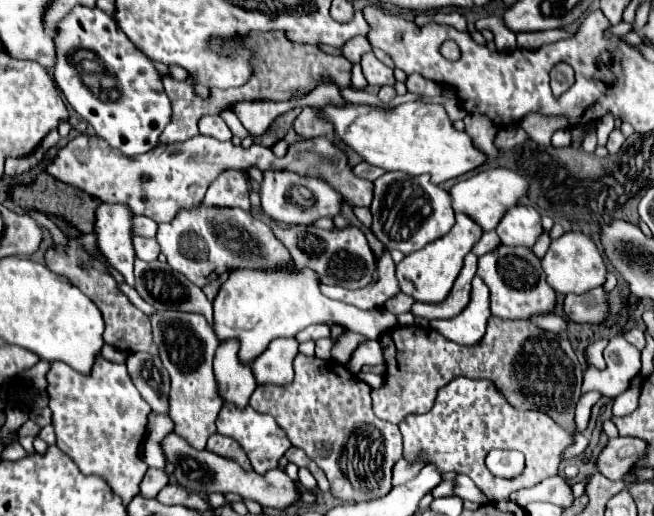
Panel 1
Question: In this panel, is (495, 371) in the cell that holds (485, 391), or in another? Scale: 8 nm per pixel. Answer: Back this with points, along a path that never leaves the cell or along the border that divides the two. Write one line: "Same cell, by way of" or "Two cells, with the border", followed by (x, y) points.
Two cells, with the border (446, 387), (456, 377), (487, 379), (494, 383), (498, 391), (501, 391), (501, 394), (506, 398), (506, 401), (514, 406), (514, 409), (520, 410)

